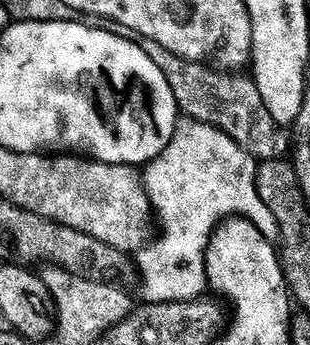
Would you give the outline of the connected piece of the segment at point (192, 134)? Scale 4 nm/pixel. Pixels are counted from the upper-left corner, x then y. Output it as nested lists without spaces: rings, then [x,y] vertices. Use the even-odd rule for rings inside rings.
[[[184,117],[177,120],[174,139],[166,147],[166,151],[158,159],[149,161],[143,170],[144,186],[152,204],[155,216],[158,218],[158,229],[164,234],[160,238],[149,240],[143,249],[134,257],[134,265],[140,269],[140,285],[144,288],[145,302],[157,305],[158,303],[174,303],[175,301],[194,301],[201,296],[200,288],[206,285],[206,270],[204,259],[208,252],[208,243],[213,233],[221,224],[229,219],[243,219],[249,221],[267,241],[273,242],[280,234],[278,223],[262,203],[256,186],[256,171],[258,162],[230,135],[226,135],[218,127],[195,121],[193,117]]]

